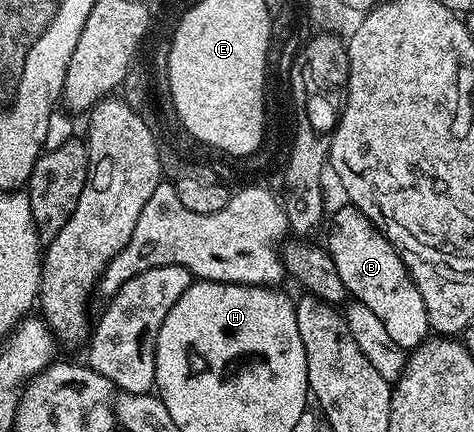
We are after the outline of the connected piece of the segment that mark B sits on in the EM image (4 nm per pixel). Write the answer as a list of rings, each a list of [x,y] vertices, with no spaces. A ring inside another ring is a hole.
[[[344,207],[333,216],[327,251],[335,262],[335,270],[339,270],[339,278],[343,278],[346,293],[369,307],[379,317],[379,322],[383,322],[389,337],[399,342],[401,348],[418,348],[431,332],[427,306],[423,306],[423,294],[419,294],[401,261],[400,252],[388,238],[358,208]]]

